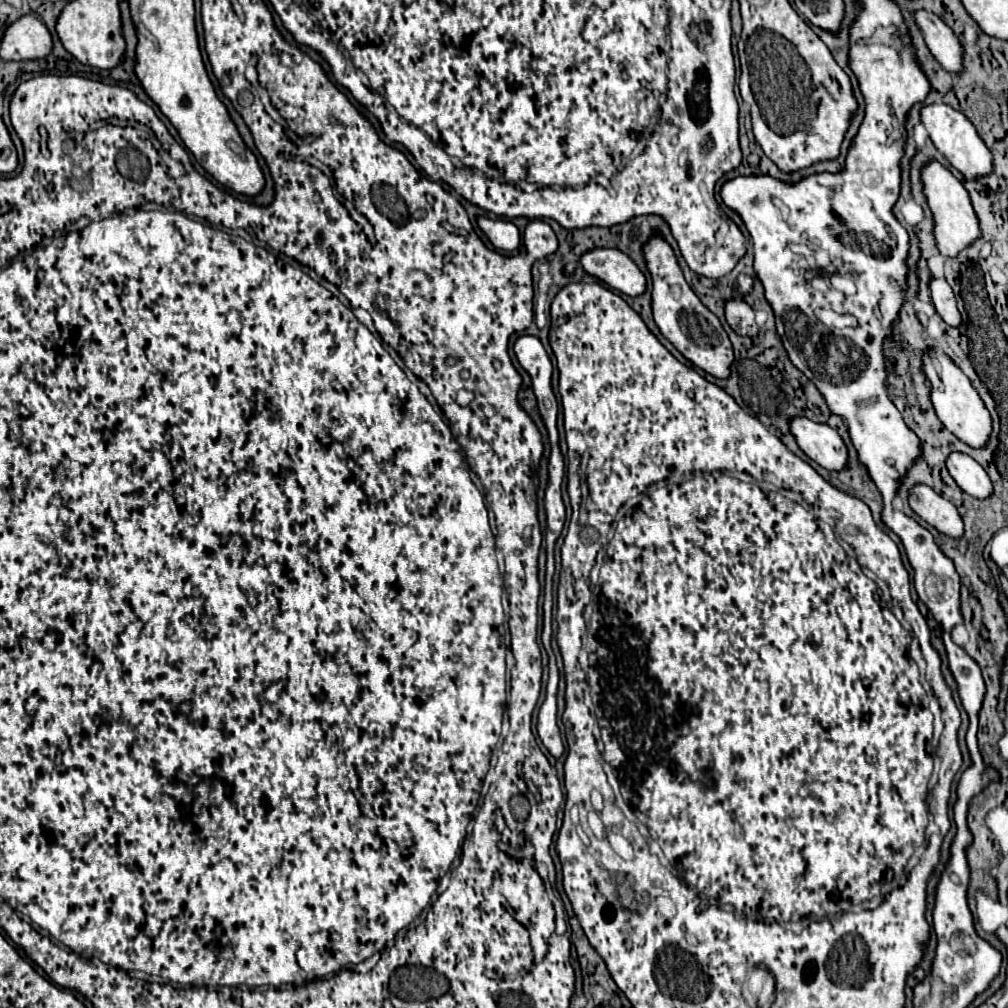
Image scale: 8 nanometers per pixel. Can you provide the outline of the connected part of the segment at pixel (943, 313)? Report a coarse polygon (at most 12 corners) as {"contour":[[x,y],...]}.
{"contour":[[934,277],[930,295],[938,315],[952,327],[962,325],[962,313],[952,287]]}

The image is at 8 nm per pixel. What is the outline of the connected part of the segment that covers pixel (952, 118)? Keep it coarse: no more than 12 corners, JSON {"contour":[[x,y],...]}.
{"contour":[[944,103],[922,109],[932,143],[966,179],[994,171],[972,121]]}

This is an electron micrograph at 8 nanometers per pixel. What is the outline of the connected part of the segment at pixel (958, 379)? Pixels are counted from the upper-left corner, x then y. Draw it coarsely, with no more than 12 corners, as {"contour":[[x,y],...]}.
{"contour":[[924,355],[932,405],[962,443],[984,449],[992,417],[948,355]]}

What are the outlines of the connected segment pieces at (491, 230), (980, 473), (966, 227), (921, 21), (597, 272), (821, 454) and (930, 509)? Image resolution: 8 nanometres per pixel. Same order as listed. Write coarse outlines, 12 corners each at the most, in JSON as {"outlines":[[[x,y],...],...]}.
{"outlines":[[[478,217],[480,229],[502,251],[520,245],[518,227],[504,219]],[[952,453],[946,467],[974,499],[992,497],[988,473],[968,455]],[[938,161],[922,171],[944,257],[980,237],[964,185]],[[918,11],[916,21],[936,61],[958,75],[964,47],[934,13]],[[622,251],[582,255],[586,273],[628,297],[646,291],[644,273]],[[798,417],[800,449],[824,469],[844,471],[848,449],[836,429]],[[926,485],[910,507],[940,533],[958,539],[964,521],[956,505]]]}

